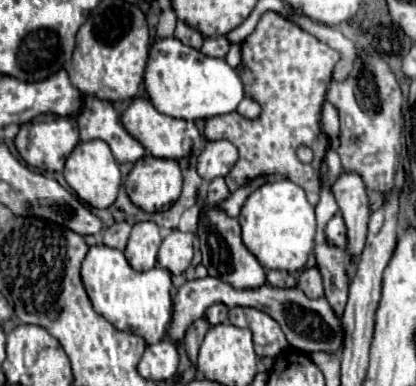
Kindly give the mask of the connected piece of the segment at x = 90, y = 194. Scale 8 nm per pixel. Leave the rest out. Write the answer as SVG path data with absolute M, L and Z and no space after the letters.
M102 139L80 143L72 151L72 155L66 159L64 177L66 177L66 183L76 191L76 195L82 201L86 201L90 207L96 207L96 209L106 209L106 207L110 207L116 201L118 189L120 189L120 181L122 181L118 163L114 161L108 143L104 143Z

